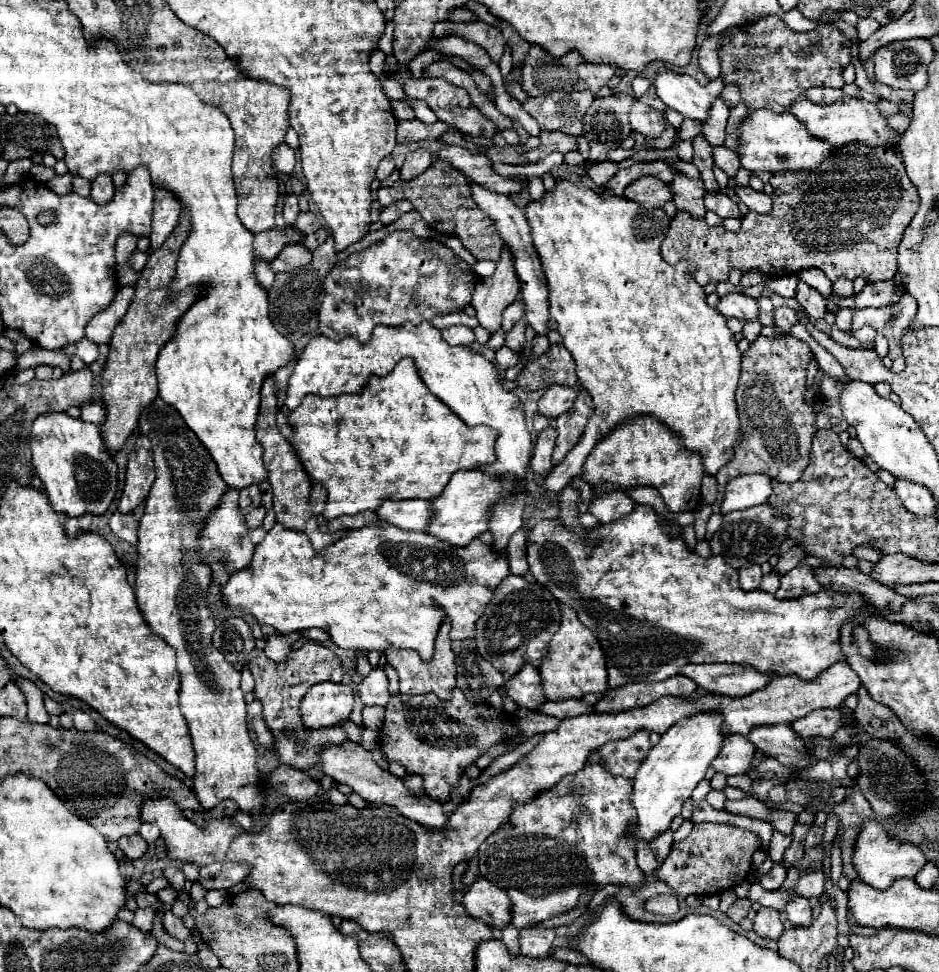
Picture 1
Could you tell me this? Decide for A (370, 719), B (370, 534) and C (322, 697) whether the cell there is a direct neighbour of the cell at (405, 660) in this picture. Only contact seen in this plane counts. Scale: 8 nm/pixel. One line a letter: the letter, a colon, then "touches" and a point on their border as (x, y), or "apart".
A: apart
B: touches (433, 643)
C: apart

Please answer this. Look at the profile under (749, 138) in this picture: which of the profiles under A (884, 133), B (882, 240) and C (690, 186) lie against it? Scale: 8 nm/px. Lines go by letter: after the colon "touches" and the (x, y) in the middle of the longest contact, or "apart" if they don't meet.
A: touches (808, 131)
B: touches (805, 168)
C: apart

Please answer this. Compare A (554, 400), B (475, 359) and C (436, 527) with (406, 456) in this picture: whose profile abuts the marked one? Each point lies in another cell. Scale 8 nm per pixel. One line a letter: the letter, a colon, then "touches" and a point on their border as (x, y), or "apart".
A: apart
B: touches (429, 390)
C: touches (449, 479)

